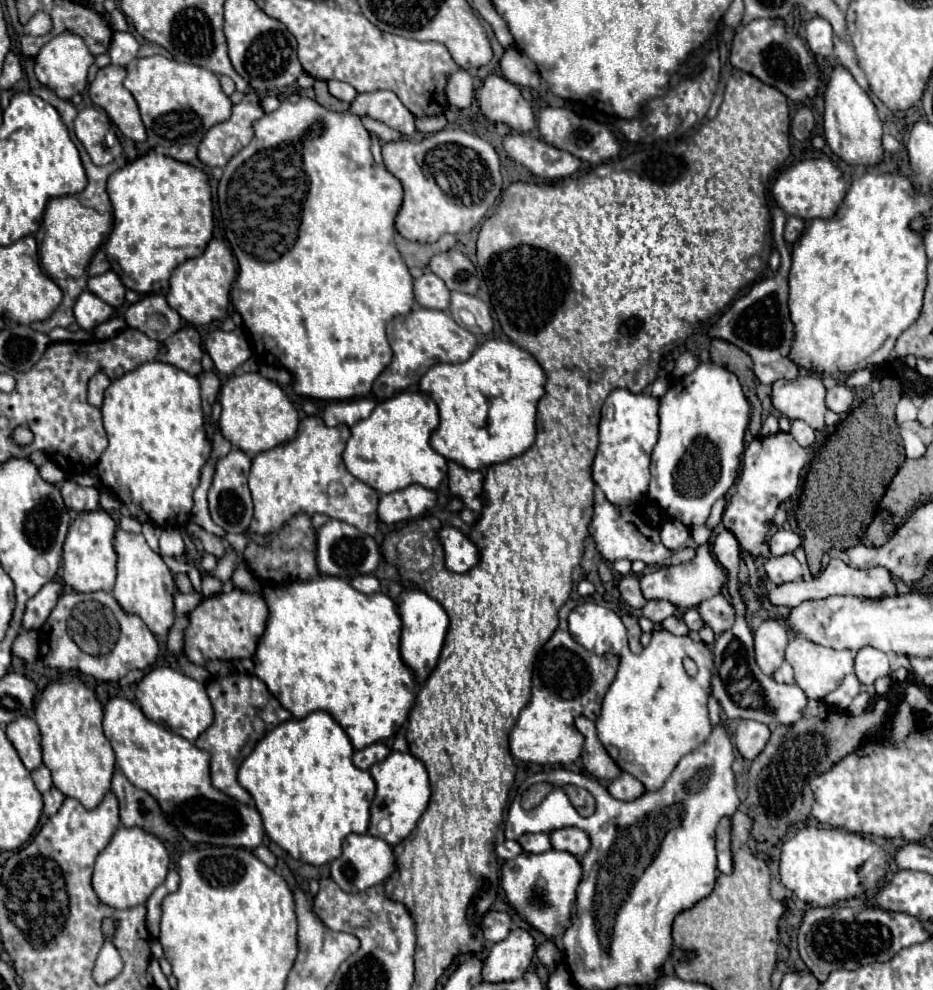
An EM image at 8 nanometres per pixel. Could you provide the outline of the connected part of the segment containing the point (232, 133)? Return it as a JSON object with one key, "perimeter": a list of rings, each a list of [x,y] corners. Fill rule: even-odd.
{"perimeter":[[[244,100],[236,104],[232,108],[230,120],[212,126],[204,140],[198,144],[198,160],[210,168],[224,168],[232,154],[236,154],[252,140],[252,122],[262,114],[264,112],[260,104],[250,104]]]}

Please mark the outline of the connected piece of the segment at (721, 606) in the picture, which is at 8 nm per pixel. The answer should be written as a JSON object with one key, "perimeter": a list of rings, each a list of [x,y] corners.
{"perimeter":[[[716,594],[716,596],[700,602],[698,612],[700,612],[702,620],[708,626],[712,626],[712,630],[716,634],[730,630],[732,624],[734,624],[734,608],[724,594]]]}

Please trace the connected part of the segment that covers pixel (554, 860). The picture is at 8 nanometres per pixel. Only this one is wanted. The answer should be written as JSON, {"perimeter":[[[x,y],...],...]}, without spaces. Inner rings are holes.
{"perimeter":[[[548,850],[544,854],[522,852],[502,864],[502,888],[508,904],[514,912],[526,920],[532,928],[542,932],[546,938],[562,936],[572,924],[572,912],[576,906],[576,886],[582,878],[582,868],[576,856],[568,852]]]}

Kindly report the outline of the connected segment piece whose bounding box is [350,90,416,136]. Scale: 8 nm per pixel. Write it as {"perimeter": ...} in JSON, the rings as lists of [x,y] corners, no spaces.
{"perimeter":[[[378,90],[370,94],[358,94],[350,110],[358,116],[370,116],[374,120],[380,120],[404,136],[416,134],[412,112],[398,100],[394,92]]]}

